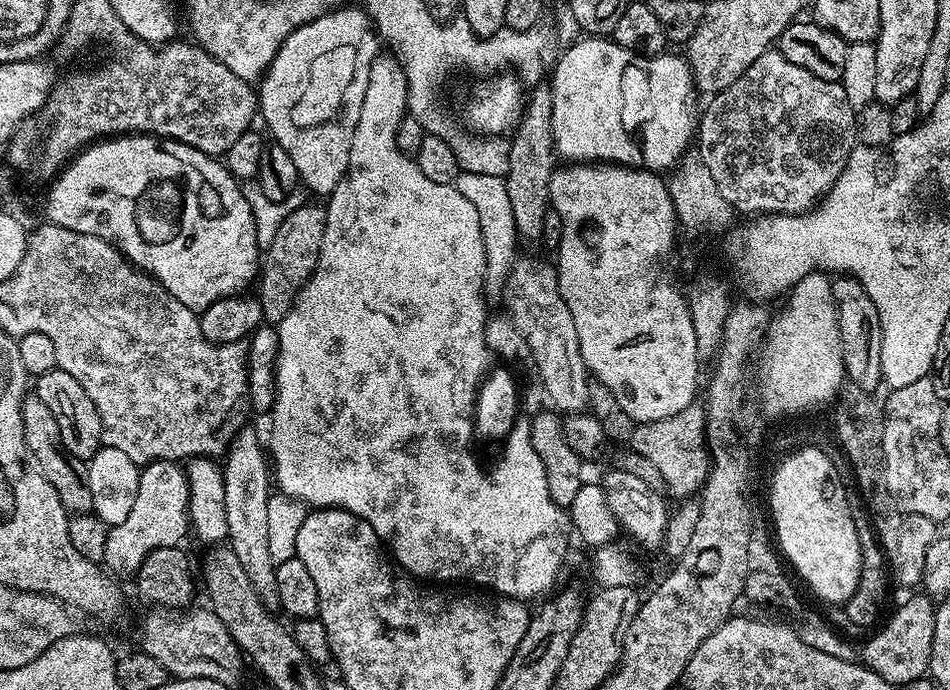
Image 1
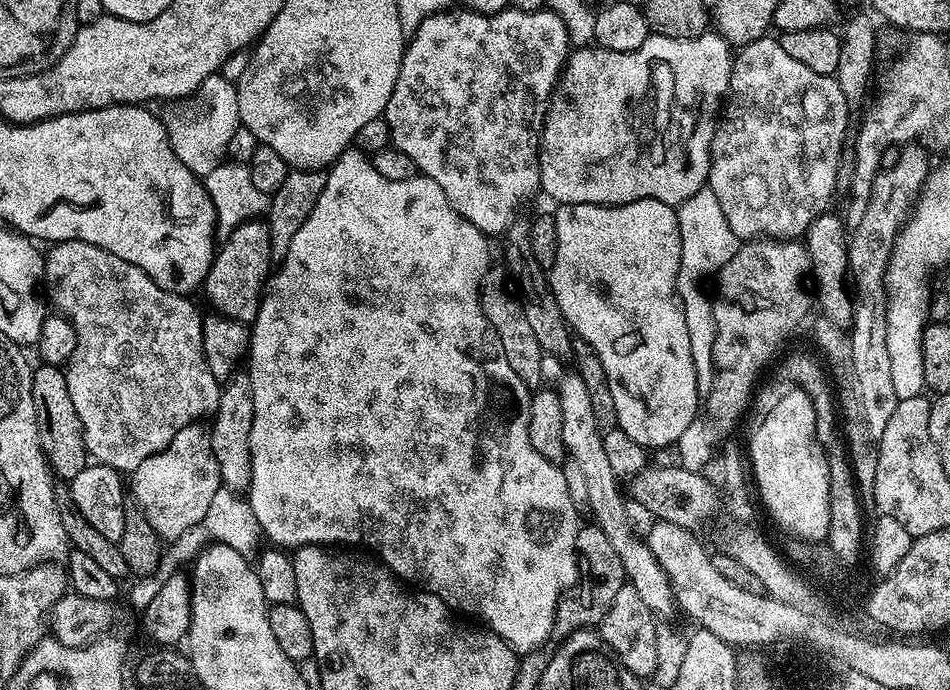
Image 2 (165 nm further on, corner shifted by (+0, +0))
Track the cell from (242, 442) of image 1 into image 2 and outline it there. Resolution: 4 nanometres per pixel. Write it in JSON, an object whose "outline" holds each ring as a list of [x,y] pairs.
{"outline":[[[237,370],[221,387],[218,406],[210,420],[210,446],[218,462],[221,485],[236,494],[243,493],[250,482],[250,426],[254,426],[254,394],[247,371]]]}

